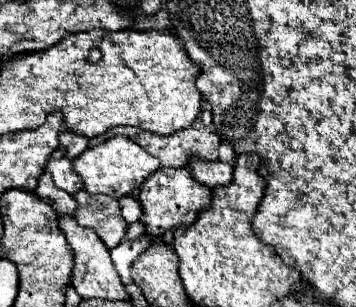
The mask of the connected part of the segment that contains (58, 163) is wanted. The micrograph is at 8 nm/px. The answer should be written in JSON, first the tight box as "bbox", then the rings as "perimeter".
{"bbox":[46,158,82,194],"perimeter":[[[60,158],[60,160],[52,160],[46,164],[48,172],[52,174],[54,178],[54,184],[56,188],[62,188],[70,194],[76,194],[80,188],[82,188],[82,180],[74,174],[72,170],[72,162],[68,158]]]}

